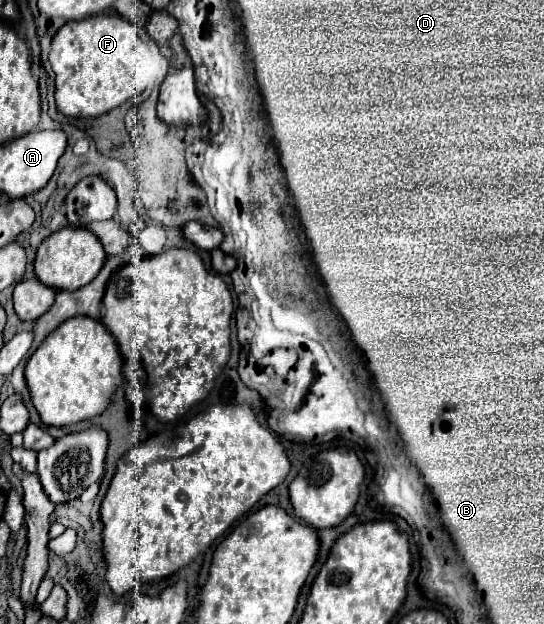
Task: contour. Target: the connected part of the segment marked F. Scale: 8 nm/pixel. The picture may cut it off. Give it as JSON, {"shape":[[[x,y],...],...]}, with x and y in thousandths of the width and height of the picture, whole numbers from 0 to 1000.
{"shape":[[[167,26],[145,35],[123,35],[108,45],[108,51],[97,58],[90,99],[101,115],[101,163],[105,176],[116,186],[134,189],[164,189],[164,186],[186,186],[208,173],[219,173],[226,163],[241,160],[244,154],[259,151],[274,135],[285,131],[289,115],[296,106],[303,106],[303,93],[289,83],[281,83],[252,54],[252,42],[230,32],[226,26]]]}

